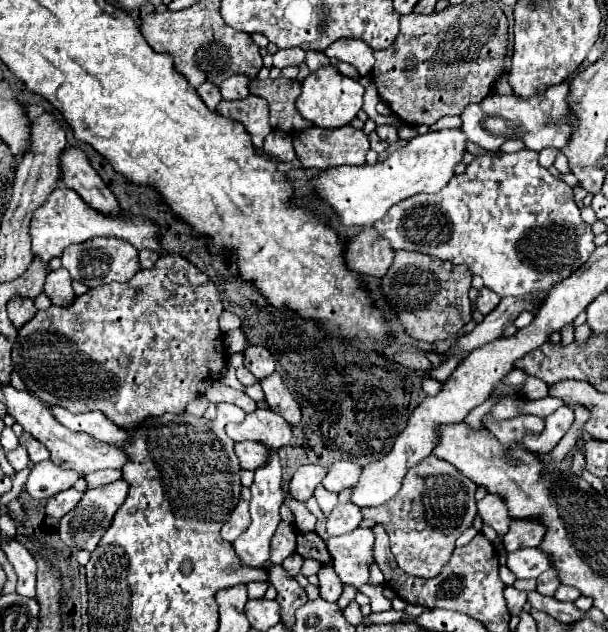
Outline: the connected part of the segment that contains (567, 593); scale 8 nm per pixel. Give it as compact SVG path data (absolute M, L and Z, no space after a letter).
M560 585L558 591L554 593L554 597L558 601L576 601L580 597L580 591L574 589L574 587L568 587L568 585Z

